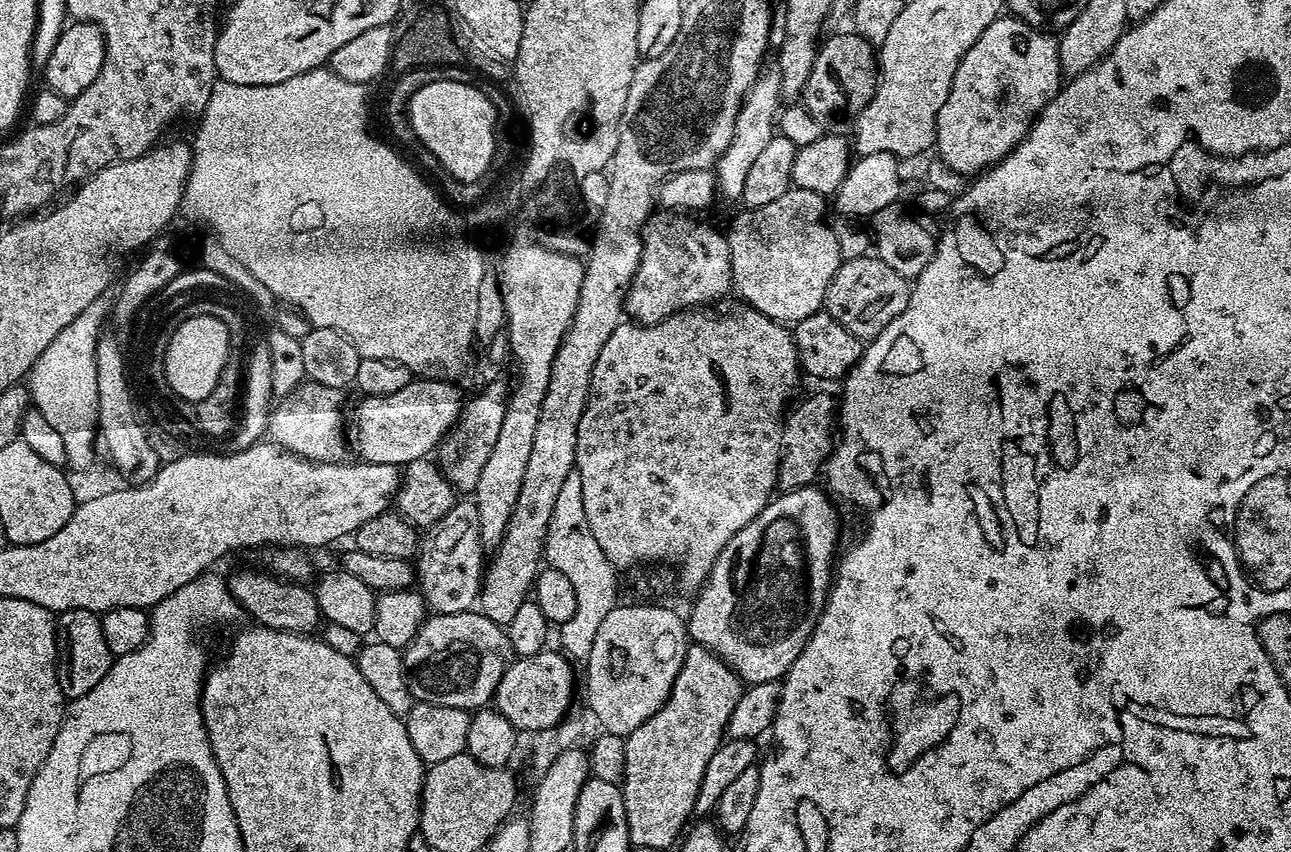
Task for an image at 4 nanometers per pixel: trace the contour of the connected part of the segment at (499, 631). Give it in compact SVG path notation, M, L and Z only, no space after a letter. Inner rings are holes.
M478 610L458 614L432 614L425 619L418 634L402 652L404 658L404 677L413 701L421 704L441 704L465 710L479 710L495 697L498 682L506 674L514 653L508 641L507 631L495 624Z

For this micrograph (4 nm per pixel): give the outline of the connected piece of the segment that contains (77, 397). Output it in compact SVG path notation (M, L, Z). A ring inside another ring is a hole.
M105 299L95 300L50 342L39 355L28 375L33 407L46 418L65 445L67 467L76 472L91 468L98 448L97 425L97 340L102 335L104 316L110 306Z

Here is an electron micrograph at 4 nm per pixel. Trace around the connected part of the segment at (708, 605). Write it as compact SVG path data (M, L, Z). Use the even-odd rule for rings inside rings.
M816 487L781 491L768 501L754 522L742 526L742 530L738 530L738 534L726 542L722 554L718 554L708 581L695 593L692 613L687 613L686 627L691 643L700 644L725 660L735 668L745 685L779 681L788 675L790 666L798 654L802 654L828 601L828 589L832 586L834 575L833 560L837 555L836 539L840 536L840 520L832 505L833 497L823 487Z

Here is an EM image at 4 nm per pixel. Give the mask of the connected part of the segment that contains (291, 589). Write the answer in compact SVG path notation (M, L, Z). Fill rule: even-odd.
M240 568L233 576L227 577L232 597L245 613L253 616L257 625L276 628L279 632L312 634L321 627L322 617L316 593L311 587L300 582L281 580L267 570L255 572L252 568ZM308 587L308 588L304 588ZM315 630L315 631L314 631Z

